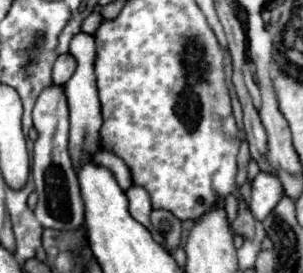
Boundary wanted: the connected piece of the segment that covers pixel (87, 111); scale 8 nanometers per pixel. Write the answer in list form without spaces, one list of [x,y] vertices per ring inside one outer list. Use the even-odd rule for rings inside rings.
[[[77,33],[71,39],[69,53],[77,59],[77,69],[75,69],[73,77],[65,83],[65,97],[69,101],[69,115],[71,115],[69,155],[71,155],[75,171],[79,171],[79,167],[89,157],[93,157],[93,153],[99,149],[97,137],[99,137],[99,127],[101,127],[101,107],[99,107],[99,97],[97,97],[97,87],[95,87],[95,73],[93,73],[93,61],[95,61],[95,39],[93,39],[93,35]]]

